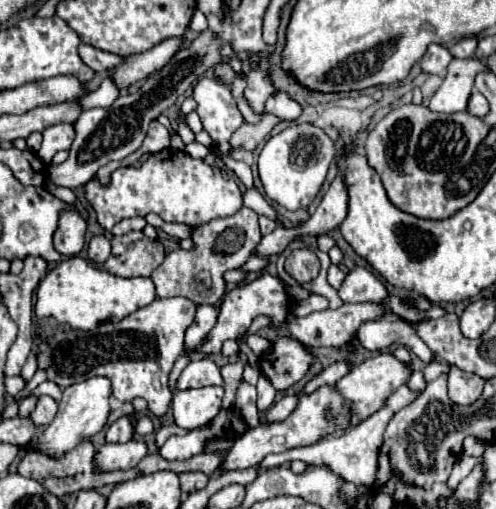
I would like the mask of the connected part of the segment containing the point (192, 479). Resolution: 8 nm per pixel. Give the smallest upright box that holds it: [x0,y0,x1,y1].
[180,473,208,493]

